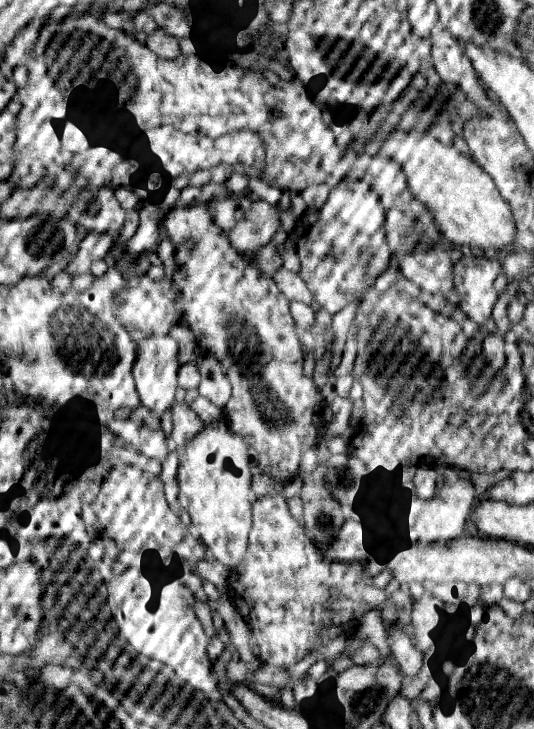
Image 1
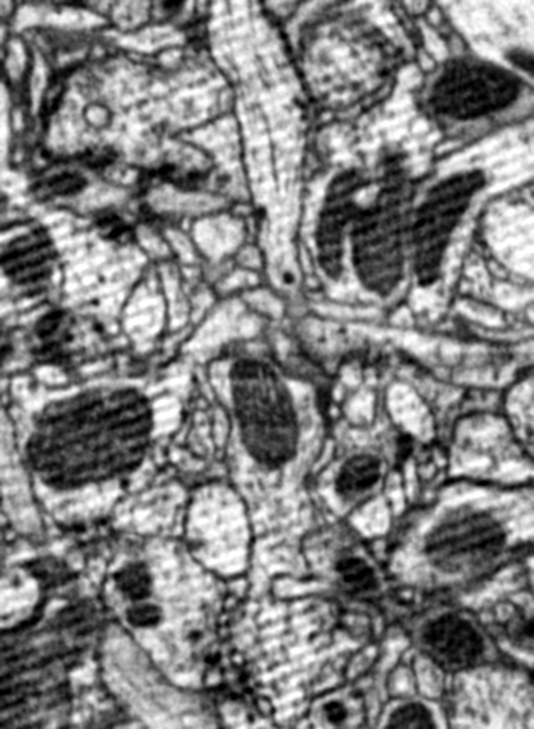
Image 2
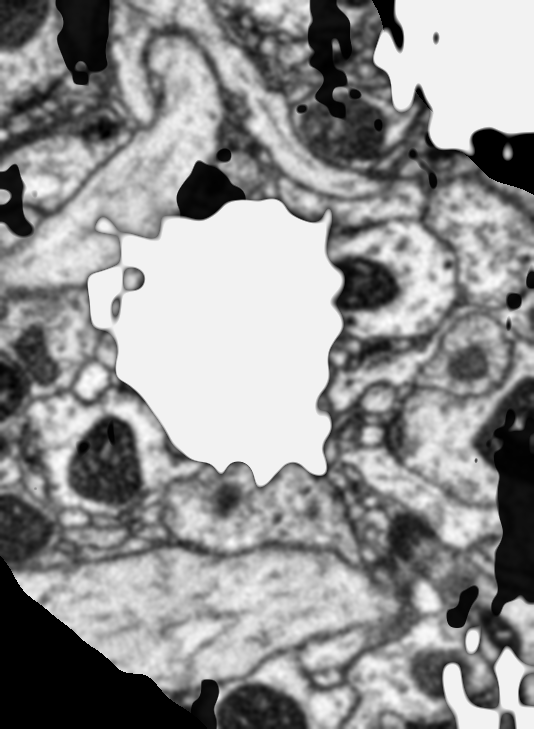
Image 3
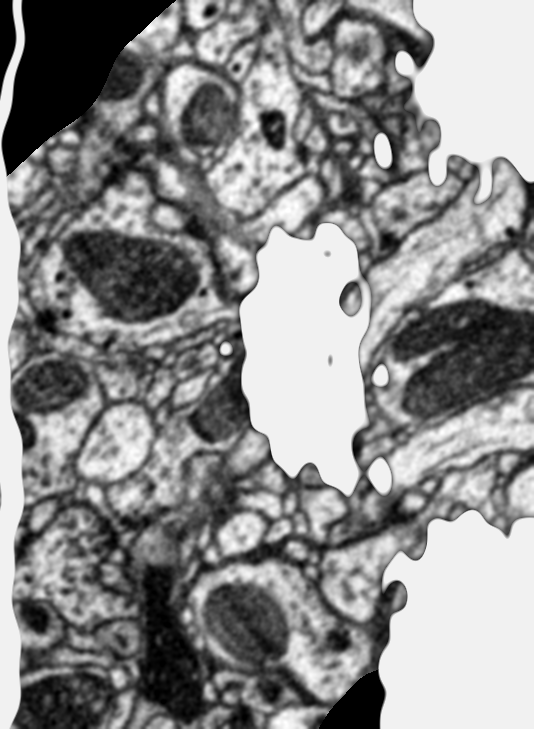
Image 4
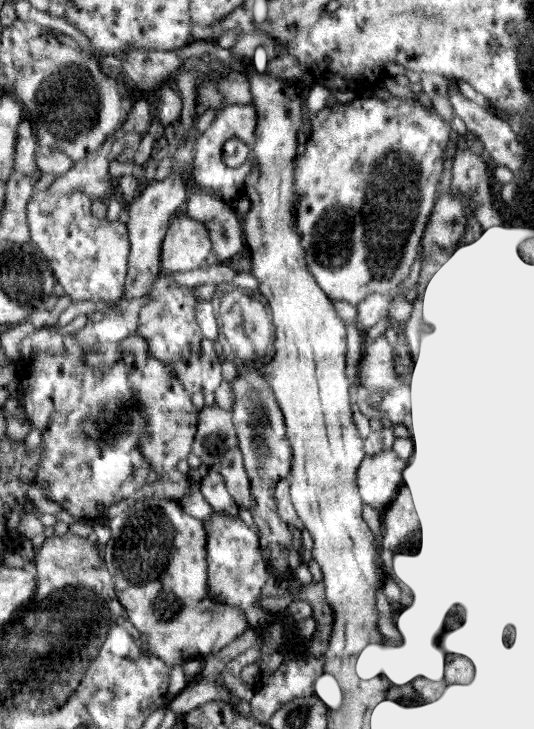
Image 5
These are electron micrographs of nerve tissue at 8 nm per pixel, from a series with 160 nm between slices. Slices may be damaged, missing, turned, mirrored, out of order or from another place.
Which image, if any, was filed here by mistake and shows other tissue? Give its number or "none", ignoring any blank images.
3

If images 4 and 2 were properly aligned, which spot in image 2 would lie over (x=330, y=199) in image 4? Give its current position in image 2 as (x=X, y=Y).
(x=166, y=224)

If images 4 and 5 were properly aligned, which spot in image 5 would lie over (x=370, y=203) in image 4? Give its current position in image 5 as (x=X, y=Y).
(x=195, y=195)

